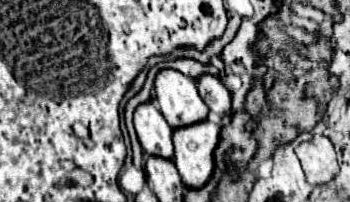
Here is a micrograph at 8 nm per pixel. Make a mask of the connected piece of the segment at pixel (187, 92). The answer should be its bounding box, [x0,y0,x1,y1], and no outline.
[154,70,208,128]

